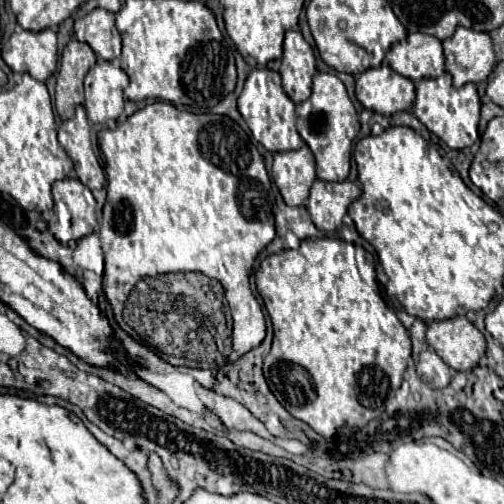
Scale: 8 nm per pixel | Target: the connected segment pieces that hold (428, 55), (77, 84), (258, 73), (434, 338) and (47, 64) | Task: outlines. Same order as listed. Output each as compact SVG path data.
M410 33L402 47L391 47L386 59L402 77L416 79L436 79L444 73L444 53L442 43L426 33Z
M72 39L64 47L56 79L56 111L60 119L72 119L76 105L84 101L84 75L96 62L90 46L78 39Z
M254 69L250 71L244 89L238 97L238 111L244 117L246 125L252 131L252 137L264 145L264 149L272 153L284 153L292 149L302 147L302 139L296 131L296 113L294 113L294 103L288 99L288 95L282 89L280 73L270 71L270 69Z
M466 317L432 321L426 341L456 371L472 371L486 351L484 335Z
M20 29L2 47L2 59L16 73L28 73L38 81L46 81L58 63L56 33L52 29L38 33Z

